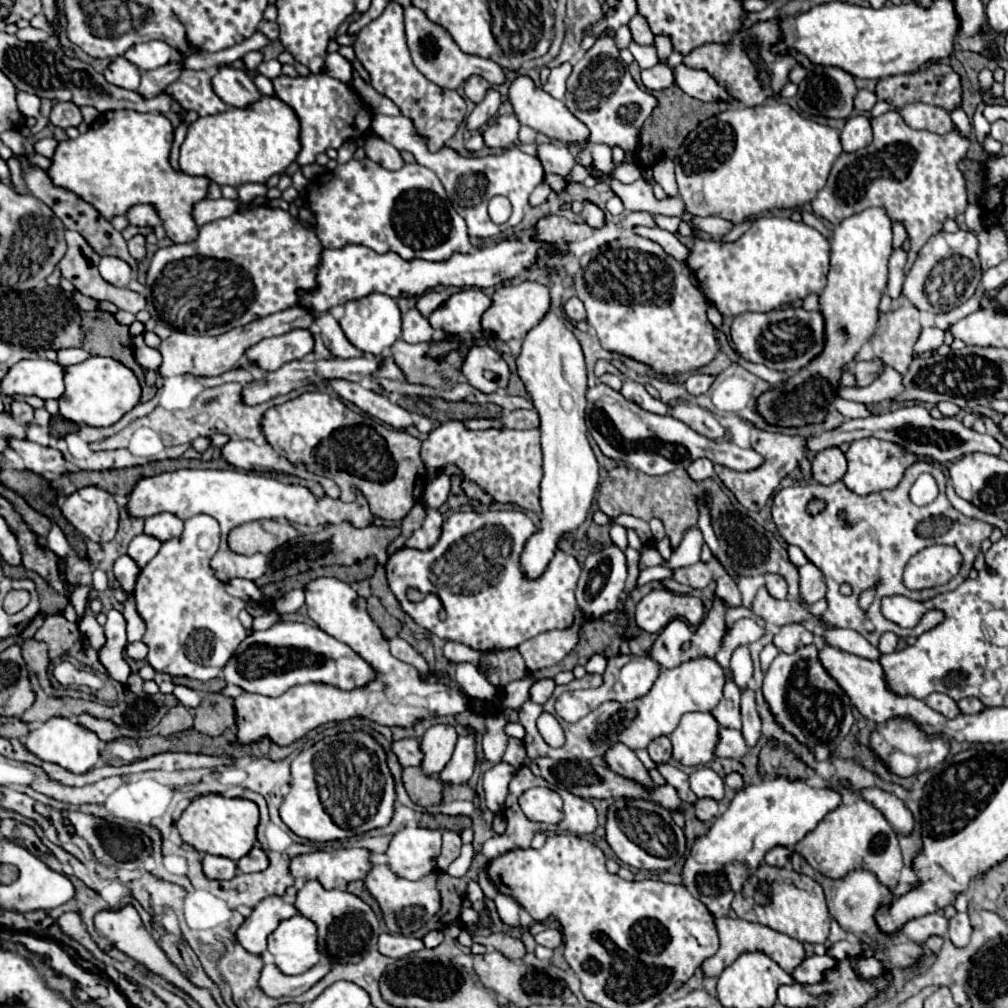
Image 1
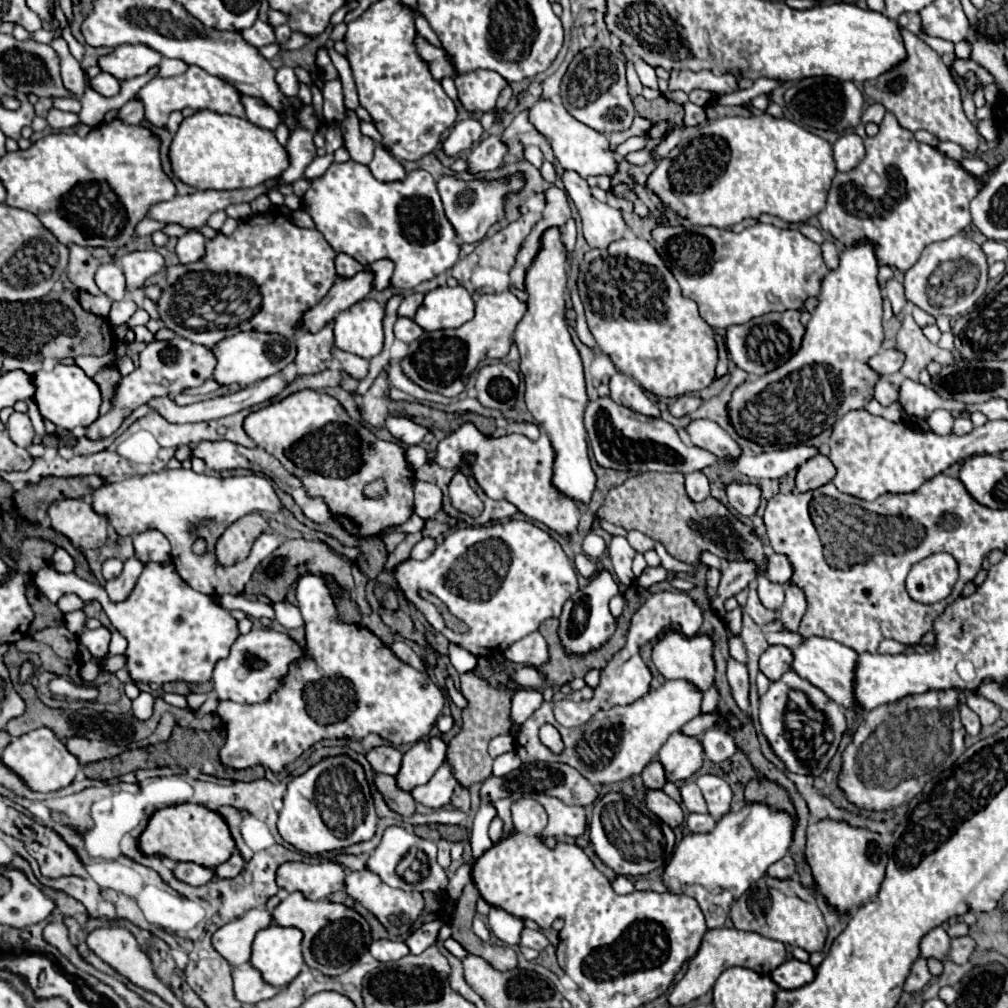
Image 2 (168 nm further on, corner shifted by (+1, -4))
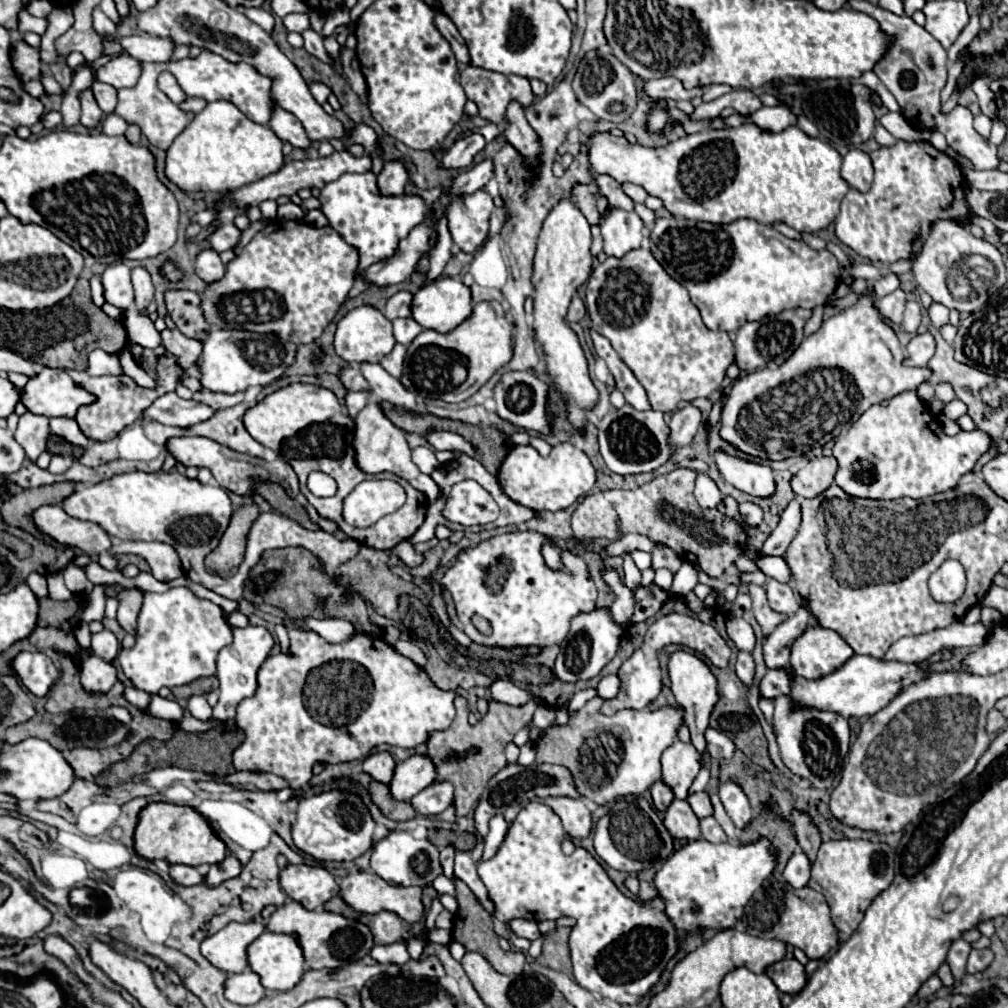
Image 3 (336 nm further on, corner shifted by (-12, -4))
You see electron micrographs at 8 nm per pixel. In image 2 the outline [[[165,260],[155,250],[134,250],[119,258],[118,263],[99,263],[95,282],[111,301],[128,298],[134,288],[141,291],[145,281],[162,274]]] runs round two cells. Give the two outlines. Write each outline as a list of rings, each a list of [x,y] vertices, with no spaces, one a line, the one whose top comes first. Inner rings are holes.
[[[134,250],[119,258],[118,265],[124,271],[128,293],[134,288],[141,291],[147,279],[164,272],[164,264],[164,257],[155,250]]]
[[[100,262],[96,270],[95,282],[105,297],[110,298],[111,301],[120,301],[129,296],[124,271],[118,263]]]

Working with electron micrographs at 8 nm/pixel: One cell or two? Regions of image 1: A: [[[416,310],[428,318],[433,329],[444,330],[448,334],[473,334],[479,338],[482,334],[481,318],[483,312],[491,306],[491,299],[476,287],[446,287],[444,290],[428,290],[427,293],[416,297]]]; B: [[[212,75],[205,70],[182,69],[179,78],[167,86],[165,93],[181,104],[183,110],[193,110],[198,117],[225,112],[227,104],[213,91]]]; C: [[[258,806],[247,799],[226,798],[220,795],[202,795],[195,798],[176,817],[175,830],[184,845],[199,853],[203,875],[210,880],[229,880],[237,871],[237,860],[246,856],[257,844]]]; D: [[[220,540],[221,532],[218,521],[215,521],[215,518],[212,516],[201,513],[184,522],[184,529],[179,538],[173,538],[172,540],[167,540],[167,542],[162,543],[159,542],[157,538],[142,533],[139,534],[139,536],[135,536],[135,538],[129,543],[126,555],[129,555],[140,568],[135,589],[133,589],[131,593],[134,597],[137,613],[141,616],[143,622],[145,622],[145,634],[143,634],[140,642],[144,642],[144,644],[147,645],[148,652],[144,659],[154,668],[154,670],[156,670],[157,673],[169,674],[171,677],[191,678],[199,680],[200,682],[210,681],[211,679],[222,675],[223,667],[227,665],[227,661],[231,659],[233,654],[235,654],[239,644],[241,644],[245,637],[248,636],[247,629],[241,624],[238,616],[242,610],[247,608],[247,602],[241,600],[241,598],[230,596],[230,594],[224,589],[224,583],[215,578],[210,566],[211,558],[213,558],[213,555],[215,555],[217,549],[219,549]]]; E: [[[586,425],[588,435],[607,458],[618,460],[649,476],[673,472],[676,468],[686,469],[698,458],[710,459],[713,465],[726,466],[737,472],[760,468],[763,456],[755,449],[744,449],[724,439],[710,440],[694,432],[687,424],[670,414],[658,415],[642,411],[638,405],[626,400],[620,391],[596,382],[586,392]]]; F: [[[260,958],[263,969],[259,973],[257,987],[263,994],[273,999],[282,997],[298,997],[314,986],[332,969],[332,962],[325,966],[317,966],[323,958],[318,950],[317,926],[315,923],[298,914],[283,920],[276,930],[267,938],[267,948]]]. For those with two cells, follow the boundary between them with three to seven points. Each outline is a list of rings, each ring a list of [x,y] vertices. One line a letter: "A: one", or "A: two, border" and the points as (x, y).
A: two, border (460, 291), (454, 292), (428, 317)
B: one
C: two, border (199, 853), (222, 855), (235, 863)
D: two, border (161, 542), (153, 557), (140, 569)
E: one
F: two, border (266, 951), (273, 958), (274, 964), (285, 974), (301, 973), (311, 966), (315, 966)

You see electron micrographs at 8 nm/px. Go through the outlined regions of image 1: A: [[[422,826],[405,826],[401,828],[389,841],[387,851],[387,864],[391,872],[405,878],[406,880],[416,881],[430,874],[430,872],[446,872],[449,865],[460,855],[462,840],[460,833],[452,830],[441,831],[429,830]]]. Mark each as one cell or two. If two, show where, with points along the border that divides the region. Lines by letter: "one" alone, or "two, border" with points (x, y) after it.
A: two, border (442, 831), (440, 852), (435, 863), (438, 870)

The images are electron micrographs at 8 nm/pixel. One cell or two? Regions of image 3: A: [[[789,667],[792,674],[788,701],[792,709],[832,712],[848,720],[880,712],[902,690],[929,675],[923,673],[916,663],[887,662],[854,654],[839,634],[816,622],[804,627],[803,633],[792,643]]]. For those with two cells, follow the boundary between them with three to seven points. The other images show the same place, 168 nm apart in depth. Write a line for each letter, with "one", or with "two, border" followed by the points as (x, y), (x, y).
A: two, border (853, 655), (834, 670), (821, 677), (806, 678), (797, 673), (792, 673)

